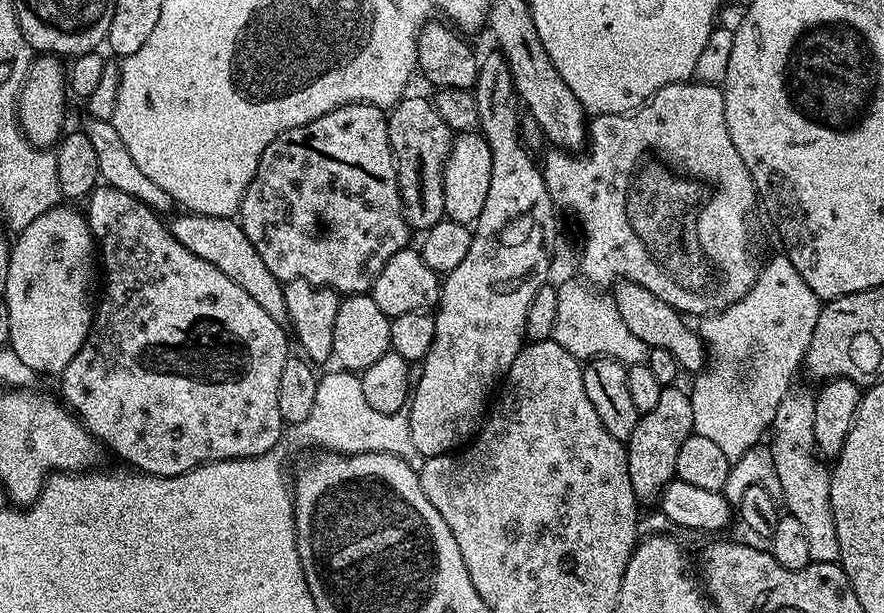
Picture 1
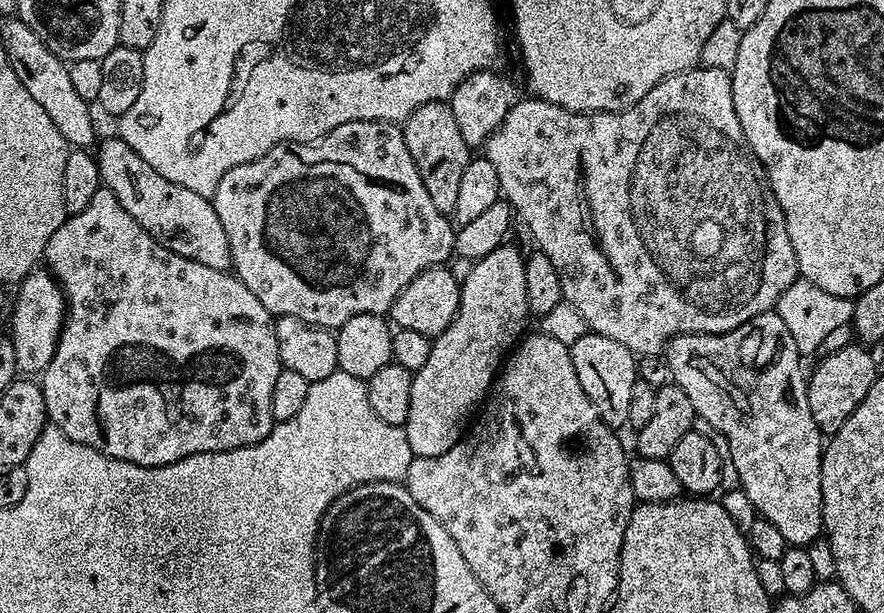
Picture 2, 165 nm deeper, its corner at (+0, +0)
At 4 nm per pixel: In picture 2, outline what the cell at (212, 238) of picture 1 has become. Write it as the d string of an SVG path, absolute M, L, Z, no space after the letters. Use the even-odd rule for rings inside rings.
M112 134L109 140L103 140L94 152L100 182L111 190L118 202L122 202L122 210L126 210L126 214L130 214L130 218L166 250L202 262L202 266L210 266L210 270L229 271L232 267L230 238L226 238L226 230L222 230L218 210L214 210L211 199L194 194L194 190L186 190L186 186L178 186L178 182L170 182L170 178L162 178L162 174L149 166L142 154L130 150L119 135Z

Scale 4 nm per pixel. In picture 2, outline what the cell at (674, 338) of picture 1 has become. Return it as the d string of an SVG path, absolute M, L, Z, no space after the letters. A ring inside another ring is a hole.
M775 310L771 312L760 312L754 318L742 322L729 332L682 332L672 337L666 345L666 359L670 366L672 383L682 390L686 390L686 398L690 398L690 406L694 406L697 417L709 424L707 427L712 432L721 432L728 443L727 459L734 462L734 470L738 470L740 479L739 491L744 491L744 496L757 508L759 519L774 522L774 527L782 534L784 541L790 546L807 546L821 539L824 530L824 519L822 518L822 458L824 457L825 437L820 427L814 422L814 414L810 414L810 402L808 401L808 382L806 379L806 368L800 365L802 353L790 335L790 329L786 322L782 322Z

